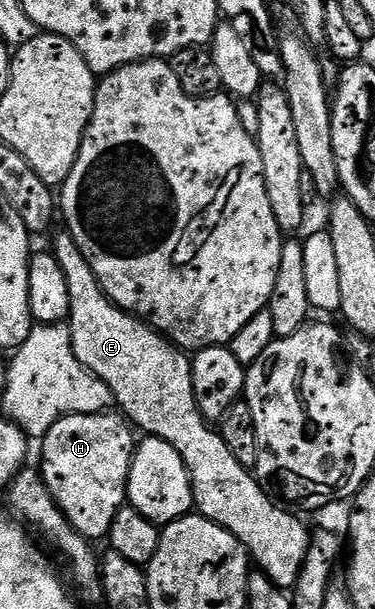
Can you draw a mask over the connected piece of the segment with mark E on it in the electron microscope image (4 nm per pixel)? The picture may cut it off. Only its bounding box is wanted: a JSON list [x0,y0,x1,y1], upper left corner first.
[52,233,311,589]

